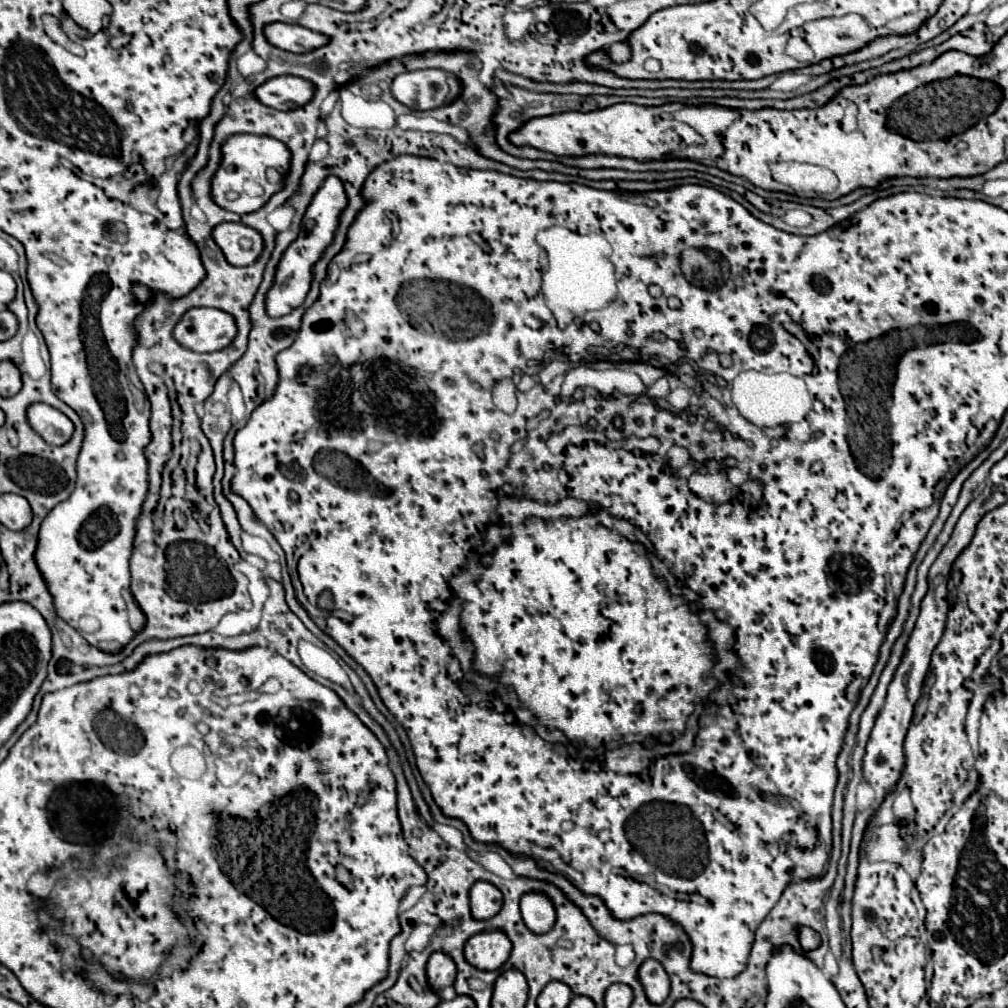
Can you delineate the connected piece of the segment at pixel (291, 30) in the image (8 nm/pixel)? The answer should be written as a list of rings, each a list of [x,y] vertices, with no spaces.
[[[289,23],[267,25],[265,37],[269,39],[271,45],[291,53],[309,53],[311,49],[319,49],[327,45],[327,35],[309,31],[301,25],[289,25]]]

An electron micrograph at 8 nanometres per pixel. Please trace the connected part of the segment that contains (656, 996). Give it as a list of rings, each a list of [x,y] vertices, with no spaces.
[[[647,959],[639,967],[639,981],[645,987],[645,993],[647,993],[649,1001],[657,1003],[657,1005],[663,1003],[667,999],[669,991],[671,991],[671,981],[667,977],[667,971],[655,959]]]

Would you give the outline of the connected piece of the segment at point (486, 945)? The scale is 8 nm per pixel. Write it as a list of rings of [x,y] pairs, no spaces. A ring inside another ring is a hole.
[[[501,929],[477,933],[465,943],[465,959],[483,971],[499,969],[511,955],[511,941]]]

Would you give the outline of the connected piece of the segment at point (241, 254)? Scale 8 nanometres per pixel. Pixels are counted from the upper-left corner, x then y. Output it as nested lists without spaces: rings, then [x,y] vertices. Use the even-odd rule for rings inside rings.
[[[221,223],[213,229],[213,239],[235,267],[251,265],[259,259],[265,245],[261,233],[243,223]]]

